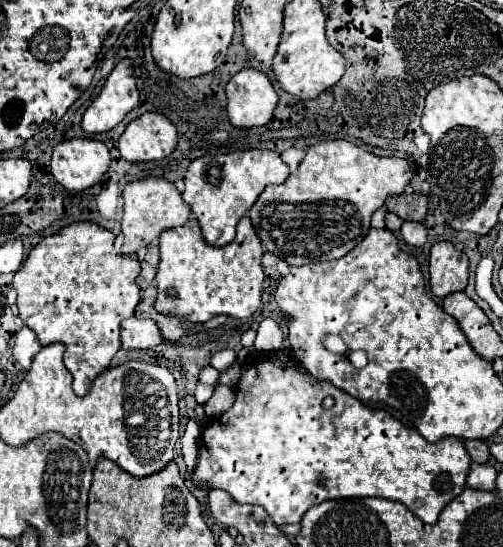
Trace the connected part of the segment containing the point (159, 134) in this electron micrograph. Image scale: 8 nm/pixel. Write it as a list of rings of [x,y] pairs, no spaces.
[[[144,113],[126,125],[118,149],[128,161],[158,161],[174,151],[176,137],[178,131],[168,117],[160,113]]]

